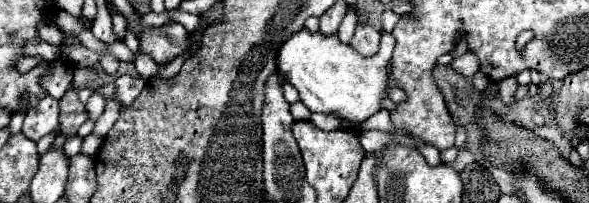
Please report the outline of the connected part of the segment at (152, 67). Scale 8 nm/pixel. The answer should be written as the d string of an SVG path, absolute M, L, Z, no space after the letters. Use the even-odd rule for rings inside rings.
M142 53L135 59L135 67L141 78L148 81L164 66L157 64L150 55Z

